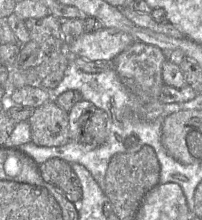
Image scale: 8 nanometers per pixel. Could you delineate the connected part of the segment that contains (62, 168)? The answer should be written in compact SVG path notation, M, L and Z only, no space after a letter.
M51 158L39 166L45 182L60 189L73 204L80 203L82 187L69 163L59 158Z

